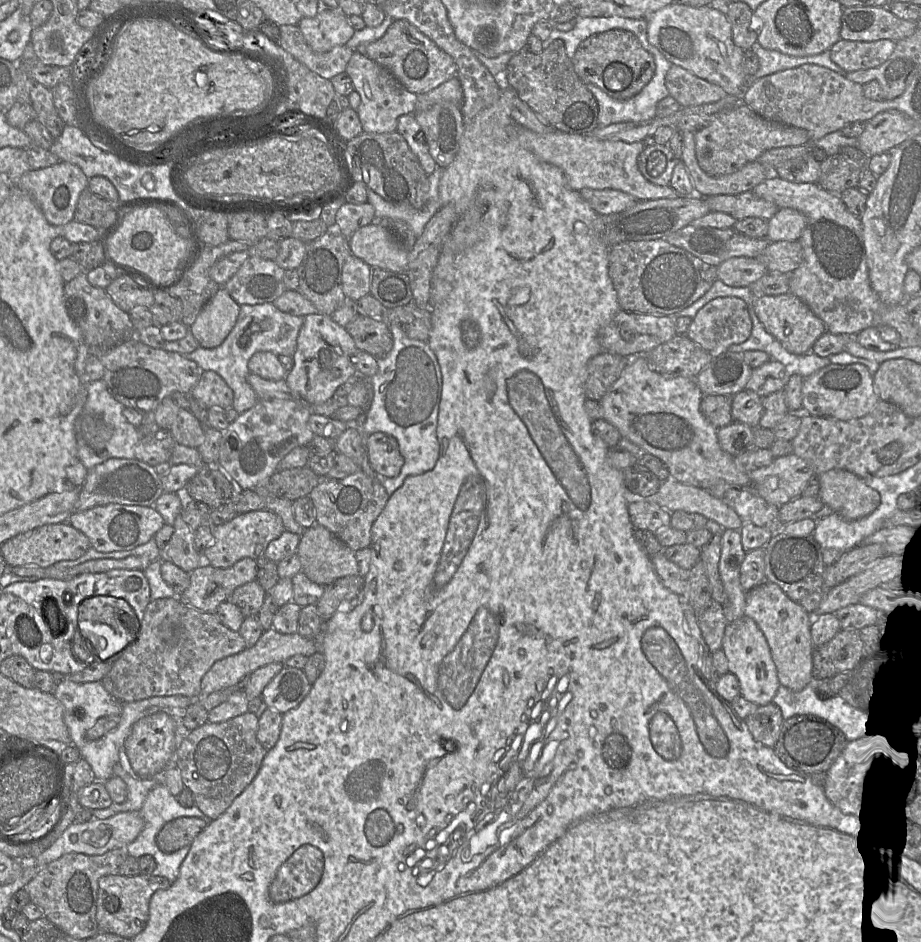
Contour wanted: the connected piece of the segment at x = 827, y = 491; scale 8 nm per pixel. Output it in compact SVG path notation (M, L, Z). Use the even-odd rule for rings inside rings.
M832 469L817 478L820 501L846 520L864 518L880 504L879 493L850 471Z

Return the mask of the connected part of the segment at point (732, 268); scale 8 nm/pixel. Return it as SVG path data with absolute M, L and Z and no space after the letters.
M733 257L717 267L717 279L731 287L750 287L768 273L758 258Z

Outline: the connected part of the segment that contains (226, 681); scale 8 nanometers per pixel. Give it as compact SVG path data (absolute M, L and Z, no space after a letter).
M271 628L262 633L254 646L216 661L202 678L201 695L206 696L227 687L237 687L239 683L245 681L252 672L267 664L284 664L287 659L294 655L309 657L317 651L320 651L317 641L304 638L297 632L293 634L281 634Z

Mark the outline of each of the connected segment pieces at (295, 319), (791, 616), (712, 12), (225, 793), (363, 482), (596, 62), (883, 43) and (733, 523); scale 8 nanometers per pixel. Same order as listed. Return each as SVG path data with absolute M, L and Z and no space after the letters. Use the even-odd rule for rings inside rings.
M273 303L240 305L237 321L221 345L213 349L199 347L184 355L202 371L216 372L233 391L232 408L240 415L252 408L258 397L248 382L248 362L256 352L272 352L277 356L293 357L304 318L280 311Z
M765 581L746 591L745 616L751 618L769 645L781 686L799 692L812 681L813 644L811 624L813 615L798 602L792 601L775 583Z
M674 1L647 20L648 41L673 65L724 89L730 97L739 97L745 89L742 68L744 51L734 44L726 15L712 6L692 7Z
M246 712L229 720L211 723L187 731L178 739L174 764L194 796L196 807L215 820L252 782L267 750L257 739L259 718Z
M358 470L343 479L320 478L320 482L308 495L315 507L316 524L328 529L354 552L370 547L372 525L389 499L379 477Z
M611 29L593 34L578 46L572 59L574 69L584 83L591 83L610 97L627 100L637 95L653 78L655 62L630 31Z
M840 39L831 47L830 58L846 72L866 70L884 63L894 51L895 44L887 39L872 42Z
M675 479L662 481L654 494L641 499L653 502L669 512L681 510L701 514L724 529L740 530L743 525L741 518L731 508L706 490Z

